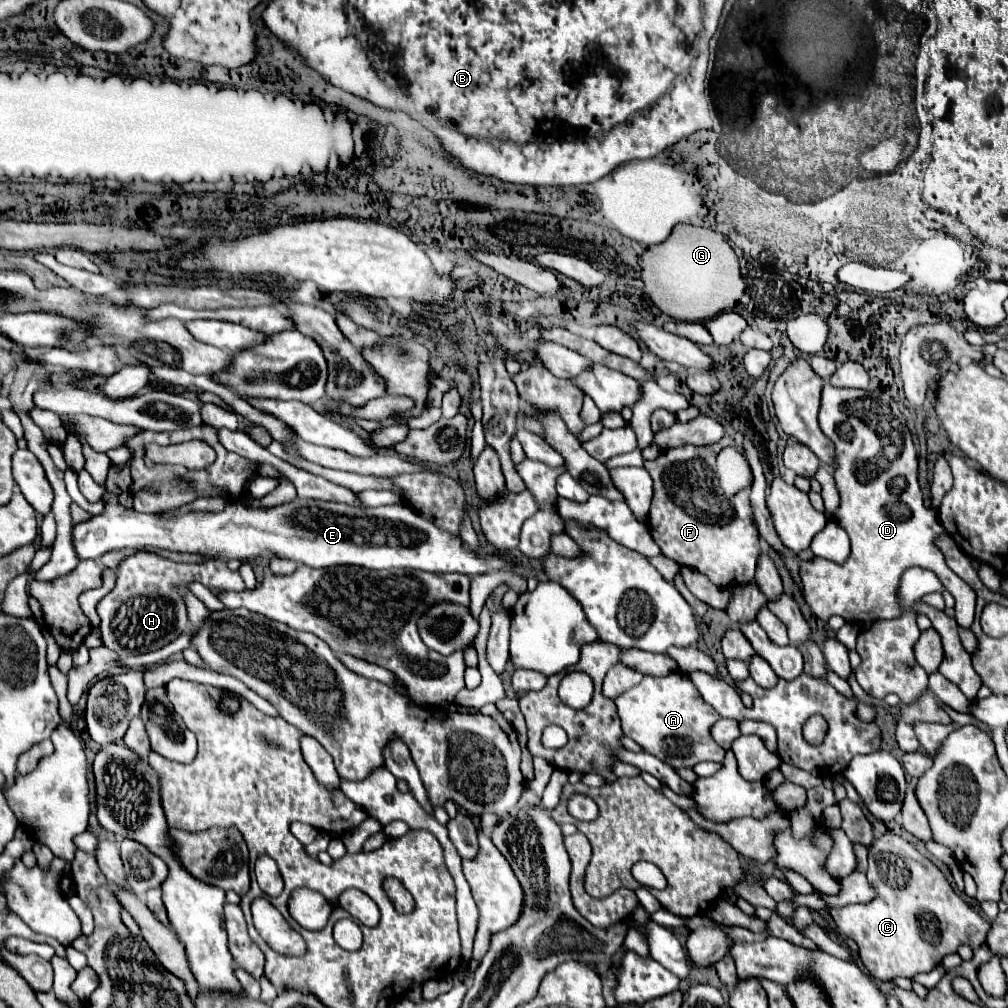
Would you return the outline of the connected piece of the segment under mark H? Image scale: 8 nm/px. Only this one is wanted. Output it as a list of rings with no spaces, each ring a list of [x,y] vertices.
[[[136,552],[118,566],[116,586],[96,606],[100,616],[102,644],[118,656],[138,656],[158,650],[176,640],[188,628],[186,606],[174,586],[202,582],[210,590],[244,590],[244,580],[238,572],[230,572],[224,560],[204,564],[178,564],[150,552]]]

